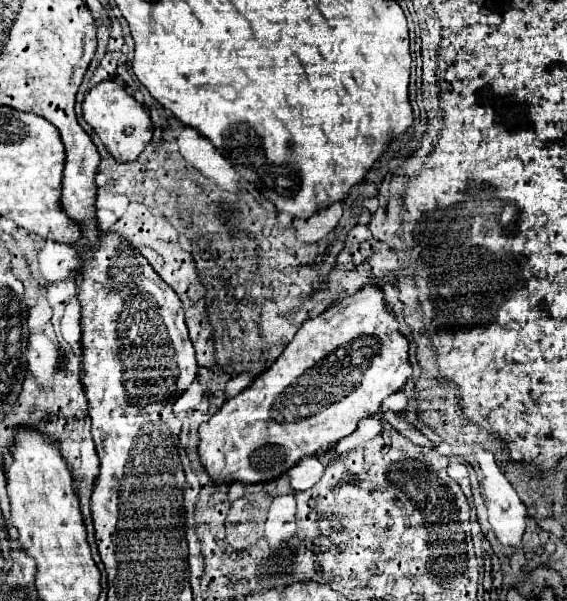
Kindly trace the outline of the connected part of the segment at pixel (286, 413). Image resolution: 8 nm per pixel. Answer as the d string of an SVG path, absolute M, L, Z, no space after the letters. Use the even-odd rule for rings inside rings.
M367 284L323 314L305 320L275 364L249 388L227 400L209 422L201 424L197 456L213 482L263 484L293 468L305 456L313 456L321 448L333 448L363 418L377 414L381 402L401 390L411 374L409 340L399 332L397 316L387 306L383 290L377 284Z

